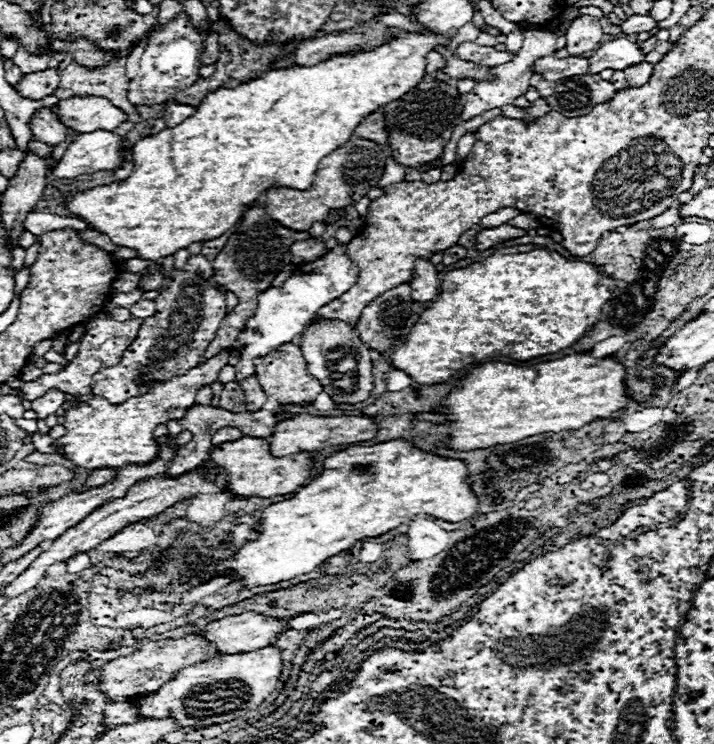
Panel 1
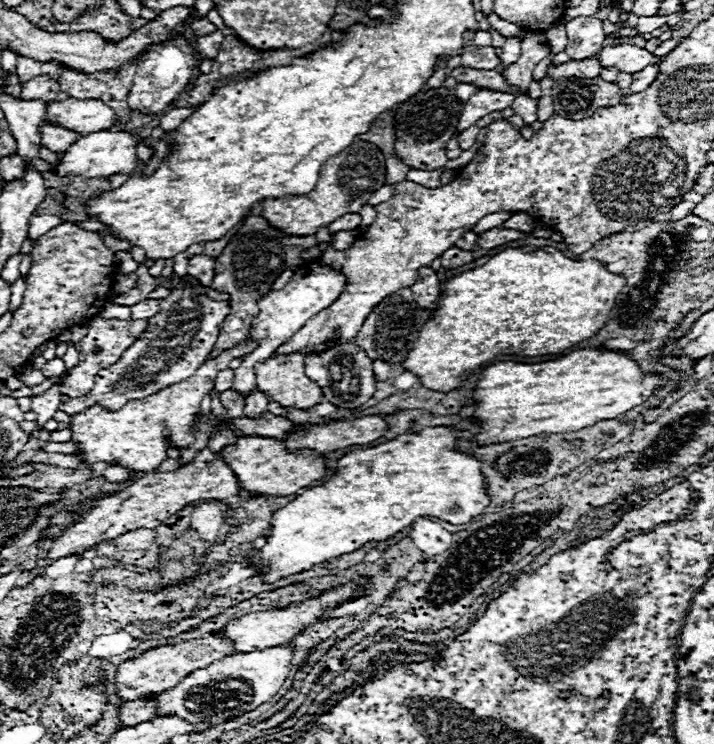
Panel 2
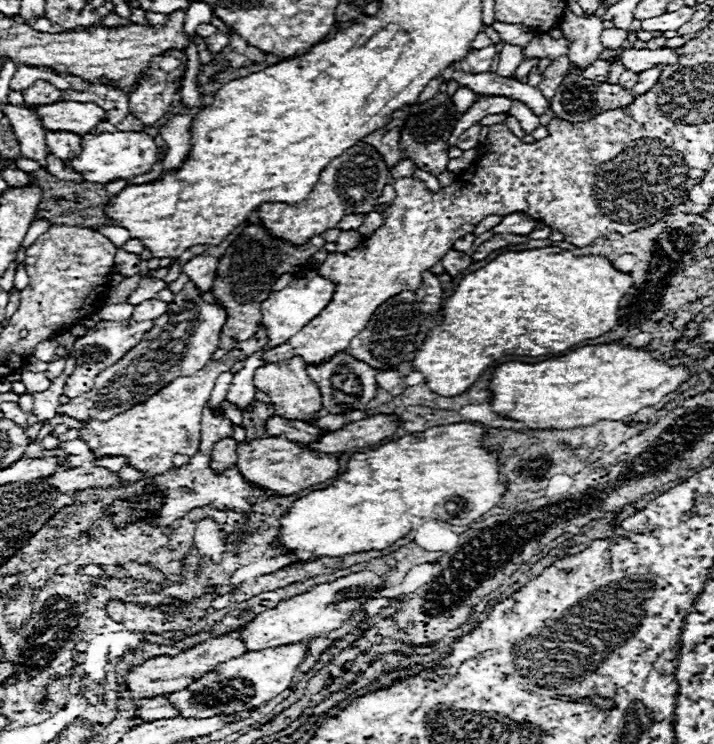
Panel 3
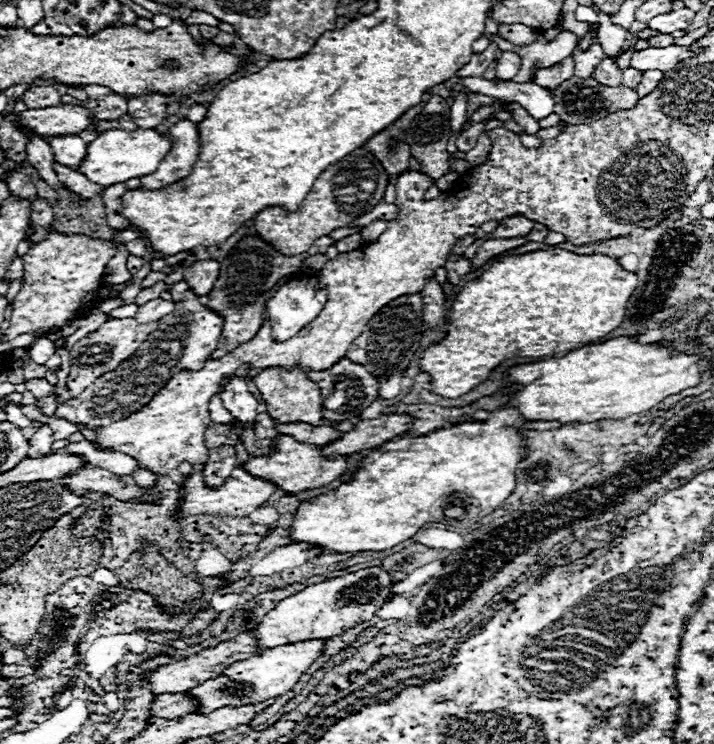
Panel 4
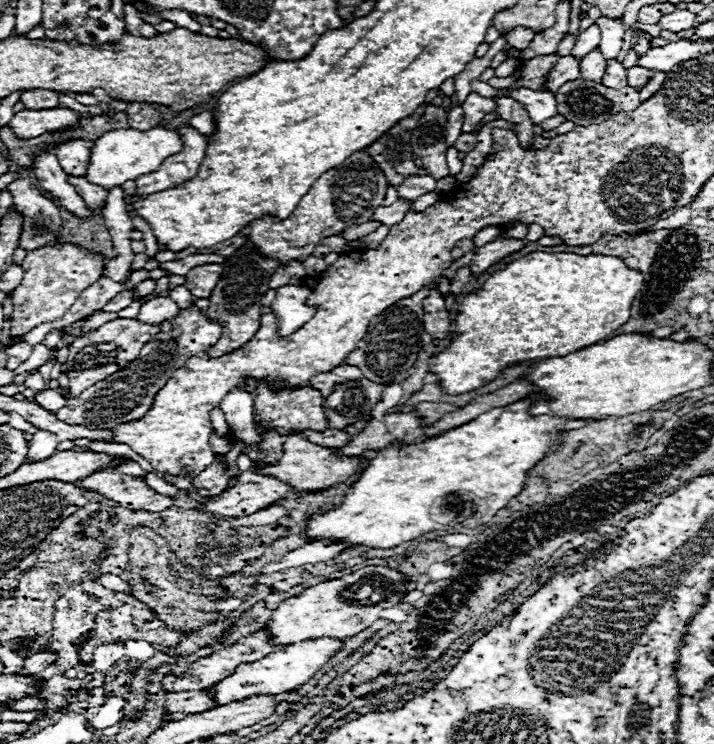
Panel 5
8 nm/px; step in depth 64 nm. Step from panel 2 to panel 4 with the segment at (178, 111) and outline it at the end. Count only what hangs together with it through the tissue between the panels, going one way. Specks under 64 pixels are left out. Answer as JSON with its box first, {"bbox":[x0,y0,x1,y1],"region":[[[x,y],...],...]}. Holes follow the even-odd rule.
{"bbox":[142,118,198,190],"region":[[[188,118],[178,120],[172,124],[166,134],[168,140],[172,140],[172,152],[164,156],[160,162],[160,168],[148,176],[142,178],[142,188],[154,190],[154,188],[164,188],[184,176],[190,174],[192,164],[196,162],[198,156],[198,132],[194,122]]]}

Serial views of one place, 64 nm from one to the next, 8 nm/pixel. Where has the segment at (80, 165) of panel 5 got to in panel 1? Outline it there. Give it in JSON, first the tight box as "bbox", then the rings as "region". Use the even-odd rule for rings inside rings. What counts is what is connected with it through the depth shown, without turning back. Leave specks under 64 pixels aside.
{"bbox":[32,108,66,146],"region":[[[40,108],[36,116],[32,116],[32,134],[46,142],[48,146],[56,146],[64,140],[66,136],[66,126],[58,120],[56,112],[52,108]]]}

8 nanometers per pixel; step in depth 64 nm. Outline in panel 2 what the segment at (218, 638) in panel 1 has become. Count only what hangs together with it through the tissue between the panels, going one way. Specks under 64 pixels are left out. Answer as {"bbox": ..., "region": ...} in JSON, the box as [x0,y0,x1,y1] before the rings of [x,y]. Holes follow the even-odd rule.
{"bbox":[218,582,358,652],"region":[[[350,582],[346,586],[336,586],[336,590],[328,590],[324,596],[316,598],[316,600],[308,600],[300,606],[288,606],[282,610],[272,610],[272,612],[252,612],[246,614],[238,620],[230,620],[226,622],[226,626],[222,630],[218,630],[220,636],[230,638],[234,642],[236,652],[254,652],[254,650],[264,650],[264,648],[272,648],[272,646],[282,646],[288,644],[294,634],[298,634],[300,630],[304,630],[306,626],[316,624],[316,618],[322,616],[326,610],[334,610],[340,606],[340,602],[348,602],[350,600],[350,592],[352,588],[358,586],[358,582]]]}

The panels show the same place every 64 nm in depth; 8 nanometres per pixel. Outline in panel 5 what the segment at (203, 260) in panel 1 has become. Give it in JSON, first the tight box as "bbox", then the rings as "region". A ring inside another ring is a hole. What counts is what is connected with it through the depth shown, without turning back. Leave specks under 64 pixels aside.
{"bbox":[184,264,222,298],"region":[[[202,264],[186,274],[184,286],[196,298],[208,298],[222,276],[222,264]]]}

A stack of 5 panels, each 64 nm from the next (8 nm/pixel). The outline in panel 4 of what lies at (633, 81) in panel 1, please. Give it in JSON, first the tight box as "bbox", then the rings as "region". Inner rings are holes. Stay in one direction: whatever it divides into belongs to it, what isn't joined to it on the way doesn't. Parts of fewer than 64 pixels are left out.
{"bbox":[636,70,664,98],"region":[[[646,70],[646,72],[642,74],[642,82],[636,86],[638,96],[644,98],[648,92],[652,92],[652,90],[658,86],[658,82],[660,82],[662,78],[664,78],[664,74],[662,74],[660,70]]]}

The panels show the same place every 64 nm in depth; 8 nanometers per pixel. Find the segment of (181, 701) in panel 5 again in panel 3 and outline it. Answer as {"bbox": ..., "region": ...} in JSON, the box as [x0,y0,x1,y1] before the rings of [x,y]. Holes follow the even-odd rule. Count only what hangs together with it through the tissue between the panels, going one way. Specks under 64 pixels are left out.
{"bbox":[136,696,180,720],"region":[[[164,696],[156,698],[144,698],[136,704],[136,718],[140,720],[160,720],[168,716],[178,716],[180,712],[170,706],[170,702]]]}

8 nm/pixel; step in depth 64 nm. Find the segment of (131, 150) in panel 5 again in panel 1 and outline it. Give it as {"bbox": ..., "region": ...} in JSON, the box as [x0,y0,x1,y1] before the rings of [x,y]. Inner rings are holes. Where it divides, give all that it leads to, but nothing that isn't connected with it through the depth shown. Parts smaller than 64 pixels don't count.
{"bbox":[52,130,124,178],"region":[[[96,130],[96,132],[88,132],[88,134],[80,134],[64,152],[64,156],[60,158],[60,162],[52,168],[56,178],[76,178],[80,174],[94,174],[98,170],[116,170],[120,168],[122,162],[122,154],[120,150],[124,148],[124,138],[108,132],[108,130]]]}

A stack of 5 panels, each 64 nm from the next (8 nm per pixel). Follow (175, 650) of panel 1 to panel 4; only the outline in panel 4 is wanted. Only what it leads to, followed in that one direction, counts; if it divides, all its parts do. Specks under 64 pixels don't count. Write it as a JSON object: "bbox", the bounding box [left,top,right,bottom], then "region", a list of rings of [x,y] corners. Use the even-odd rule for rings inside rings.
{"bbox":[144,634,260,694],"region":[[[238,634],[236,638],[232,640],[224,640],[212,648],[204,648],[200,650],[198,654],[192,654],[184,660],[178,660],[178,662],[172,662],[172,664],[164,664],[164,666],[158,666],[156,670],[150,670],[144,674],[150,690],[154,694],[164,694],[164,692],[186,692],[190,688],[194,688],[196,684],[202,684],[204,680],[208,678],[214,678],[214,676],[220,676],[224,668],[228,668],[228,664],[232,662],[238,662],[238,660],[246,660],[248,656],[252,654],[258,654],[260,648],[254,644],[254,638],[252,634]]]}

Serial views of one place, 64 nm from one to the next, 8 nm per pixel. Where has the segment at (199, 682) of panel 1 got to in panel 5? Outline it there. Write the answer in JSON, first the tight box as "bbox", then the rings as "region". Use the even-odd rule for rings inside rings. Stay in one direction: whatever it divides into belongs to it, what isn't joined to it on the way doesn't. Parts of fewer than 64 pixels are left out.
{"bbox":[206,638,340,706],"region":[[[316,638],[316,640],[304,640],[304,642],[296,642],[296,644],[288,644],[280,650],[274,650],[272,654],[256,660],[256,662],[248,662],[248,664],[240,664],[236,668],[236,672],[232,672],[232,676],[208,686],[206,690],[210,692],[212,700],[216,702],[216,706],[220,704],[230,704],[232,700],[246,700],[248,696],[260,696],[260,694],[284,694],[290,690],[296,690],[298,686],[302,686],[304,682],[308,682],[314,672],[332,656],[340,650],[340,640],[336,638]]]}

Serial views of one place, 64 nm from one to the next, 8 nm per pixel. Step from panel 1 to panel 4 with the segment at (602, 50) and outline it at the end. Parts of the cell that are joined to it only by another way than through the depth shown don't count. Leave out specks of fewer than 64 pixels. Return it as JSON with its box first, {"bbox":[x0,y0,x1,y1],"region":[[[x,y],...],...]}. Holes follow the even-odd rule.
{"bbox":[630,44,696,72],"region":[[[670,44],[666,48],[646,48],[646,50],[636,50],[632,52],[630,66],[640,68],[642,72],[646,70],[668,70],[674,68],[680,60],[686,60],[688,56],[694,56],[696,52],[690,52],[684,46]]]}

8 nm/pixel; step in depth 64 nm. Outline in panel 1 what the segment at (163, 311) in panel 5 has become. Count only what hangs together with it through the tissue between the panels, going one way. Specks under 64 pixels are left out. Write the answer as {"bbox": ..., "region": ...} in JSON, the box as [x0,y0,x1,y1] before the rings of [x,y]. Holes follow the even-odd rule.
{"bbox":[130,300,156,318],"region":[[[138,300],[134,306],[130,306],[132,318],[148,318],[154,316],[154,312],[156,312],[156,304],[152,300]]]}

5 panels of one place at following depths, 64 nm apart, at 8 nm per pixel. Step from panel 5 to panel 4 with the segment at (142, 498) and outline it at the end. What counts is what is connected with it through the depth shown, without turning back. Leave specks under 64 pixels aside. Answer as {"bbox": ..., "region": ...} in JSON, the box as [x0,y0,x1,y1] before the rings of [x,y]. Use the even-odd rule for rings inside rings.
{"bbox":[58,466,140,502],"region":[[[98,466],[82,468],[70,476],[60,478],[58,482],[64,488],[72,488],[72,492],[76,492],[76,494],[104,492],[104,494],[114,496],[124,502],[140,496],[140,488],[130,476],[118,476],[118,474],[112,474],[110,470],[104,470]]]}

